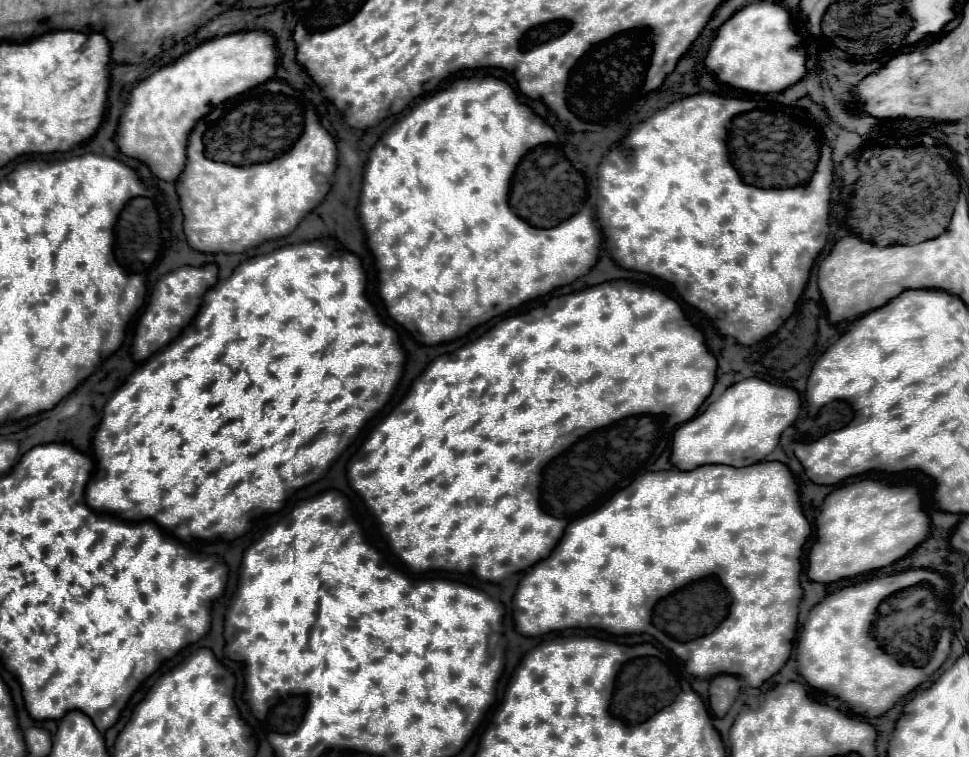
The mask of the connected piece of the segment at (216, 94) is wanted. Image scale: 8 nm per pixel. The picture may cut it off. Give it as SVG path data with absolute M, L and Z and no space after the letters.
M242 31L210 39L186 53L174 65L158 69L132 89L116 129L116 145L126 157L146 163L154 177L176 181L186 163L184 147L188 131L196 121L206 115L212 105L266 83L274 71L276 49L270 33Z

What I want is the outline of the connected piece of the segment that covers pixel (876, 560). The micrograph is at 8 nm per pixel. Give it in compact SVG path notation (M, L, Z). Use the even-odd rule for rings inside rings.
M862 479L832 491L818 515L816 537L808 551L808 579L814 583L834 583L862 573L882 569L904 557L928 535L930 519L920 509L920 495L912 485L886 485Z

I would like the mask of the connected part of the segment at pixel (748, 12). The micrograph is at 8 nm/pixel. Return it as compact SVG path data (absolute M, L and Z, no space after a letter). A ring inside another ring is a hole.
M756 1L736 11L710 43L704 65L720 83L748 93L780 93L804 77L804 51L796 49L800 37L794 33L788 11L770 1Z

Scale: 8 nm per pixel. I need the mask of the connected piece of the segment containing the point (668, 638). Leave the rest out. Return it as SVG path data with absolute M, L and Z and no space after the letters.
M756 463L752 467L720 467L720 465L704 465L694 471L650 471L636 477L628 487L620 489L608 503L604 503L594 513L572 521L556 549L548 559L536 563L520 581L518 591L514 595L514 625L516 631L524 637L538 637L550 631L562 629L602 629L612 635L636 635L646 633L656 639L656 643L668 651L672 651L682 663L684 669L696 679L710 679L716 675L734 675L742 677L750 687L760 687L768 681L778 669L788 661L792 653L792 641L796 633L796 617L798 603L802 599L800 589L800 555L802 547L810 535L810 523L802 513L798 501L798 487L792 479L792 473L782 463Z

